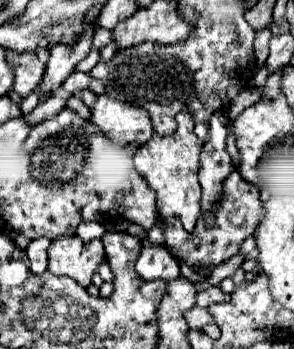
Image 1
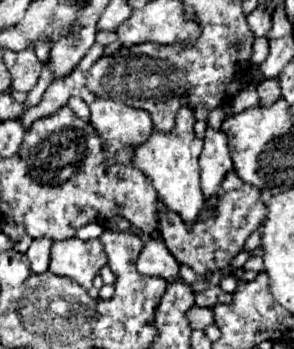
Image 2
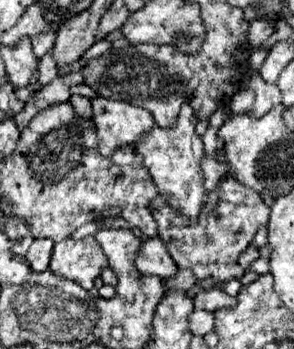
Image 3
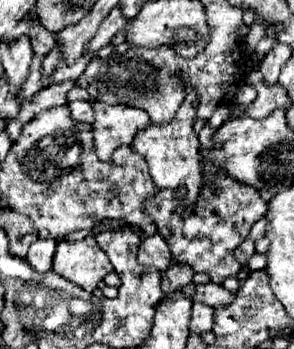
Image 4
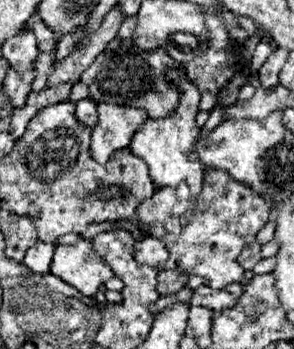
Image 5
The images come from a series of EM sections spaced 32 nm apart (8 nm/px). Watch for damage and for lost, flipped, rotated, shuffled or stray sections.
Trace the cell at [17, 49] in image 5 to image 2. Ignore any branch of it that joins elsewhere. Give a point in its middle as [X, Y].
[25, 67]

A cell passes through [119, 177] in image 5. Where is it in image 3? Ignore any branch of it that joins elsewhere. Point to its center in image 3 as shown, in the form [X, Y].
[56, 181]

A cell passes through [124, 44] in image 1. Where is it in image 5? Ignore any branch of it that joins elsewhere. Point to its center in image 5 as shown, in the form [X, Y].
[159, 19]

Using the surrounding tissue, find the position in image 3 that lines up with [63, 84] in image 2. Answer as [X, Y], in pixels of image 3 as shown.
[63, 82]

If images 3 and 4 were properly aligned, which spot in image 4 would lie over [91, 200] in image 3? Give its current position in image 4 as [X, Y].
[92, 202]

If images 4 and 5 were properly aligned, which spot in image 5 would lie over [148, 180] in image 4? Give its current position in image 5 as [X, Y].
[146, 181]

